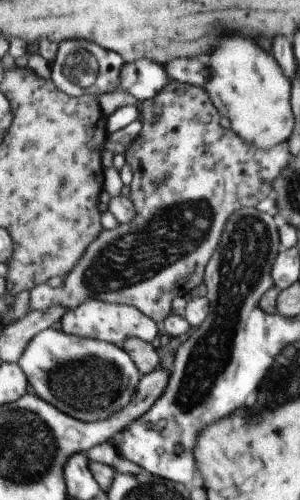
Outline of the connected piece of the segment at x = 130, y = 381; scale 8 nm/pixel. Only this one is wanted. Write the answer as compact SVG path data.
M55 328L34 336L18 362L37 396L61 412L88 423L106 420L122 412L137 396L144 377L124 347L70 335Z

